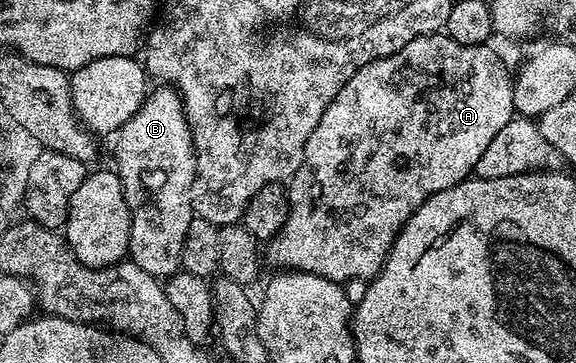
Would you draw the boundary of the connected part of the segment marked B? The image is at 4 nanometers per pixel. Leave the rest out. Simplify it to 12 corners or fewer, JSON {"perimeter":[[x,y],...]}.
{"perimeter":[[150,89],[117,131],[131,260],[181,270],[197,153],[180,94]]}

